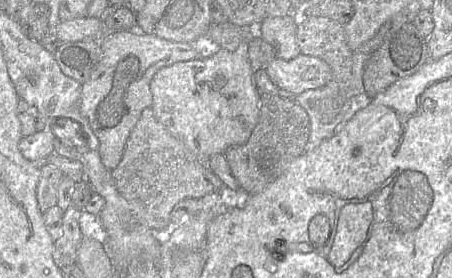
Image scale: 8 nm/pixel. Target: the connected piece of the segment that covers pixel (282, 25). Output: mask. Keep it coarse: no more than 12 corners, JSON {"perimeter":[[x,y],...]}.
{"perimeter":[[294,16],[268,17],[261,37],[275,58],[301,54]]}

